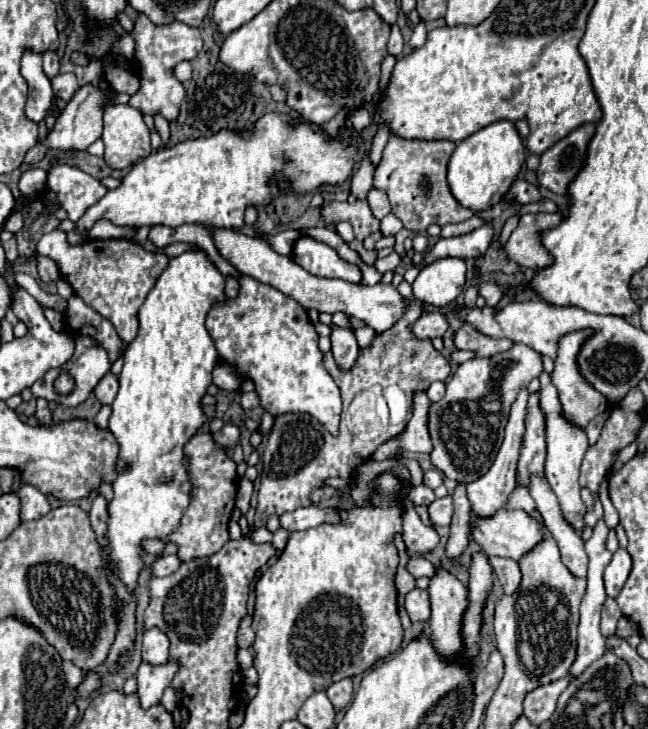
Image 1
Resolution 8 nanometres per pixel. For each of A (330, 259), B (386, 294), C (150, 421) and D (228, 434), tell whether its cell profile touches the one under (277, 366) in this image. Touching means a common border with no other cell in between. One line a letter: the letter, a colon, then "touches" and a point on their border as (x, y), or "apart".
A: apart
B: touches (276, 289)
C: touches (208, 330)
D: apart

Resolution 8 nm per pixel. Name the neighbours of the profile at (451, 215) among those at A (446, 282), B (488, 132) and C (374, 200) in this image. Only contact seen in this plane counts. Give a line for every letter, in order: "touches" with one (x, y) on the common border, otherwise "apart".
A: apart
B: touches (448, 184)
C: touches (386, 195)

